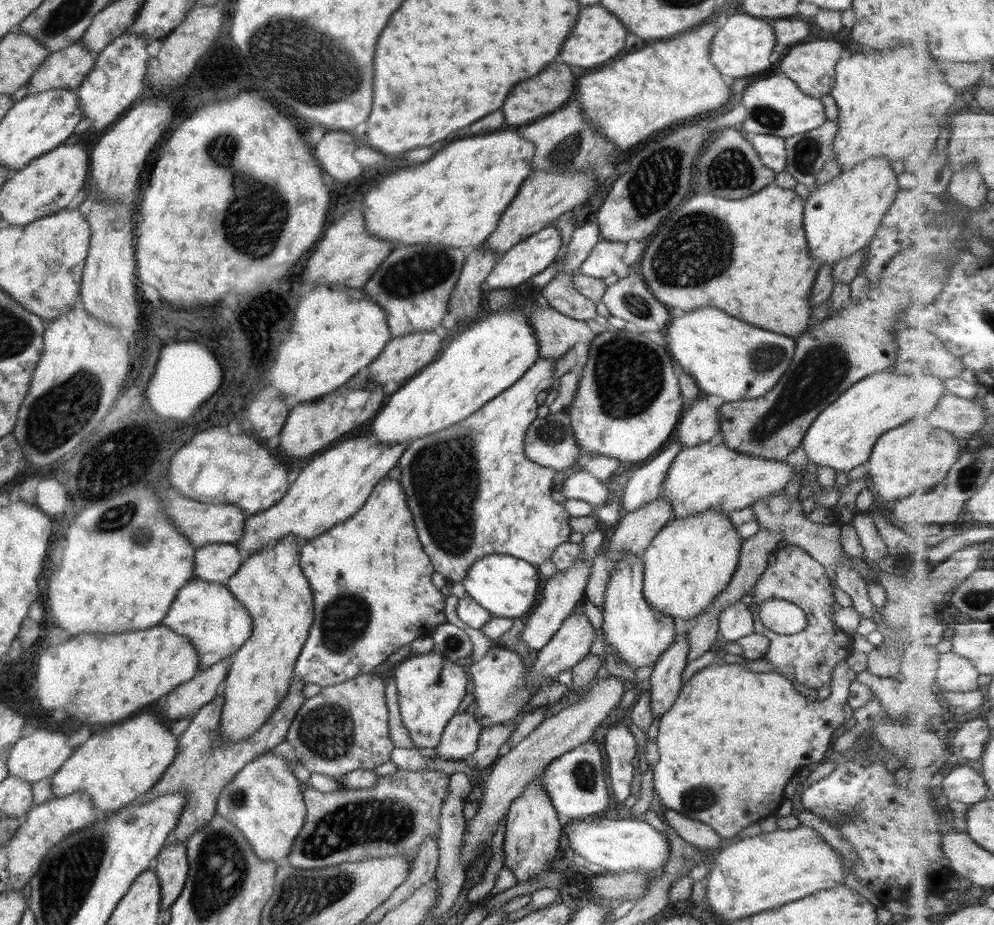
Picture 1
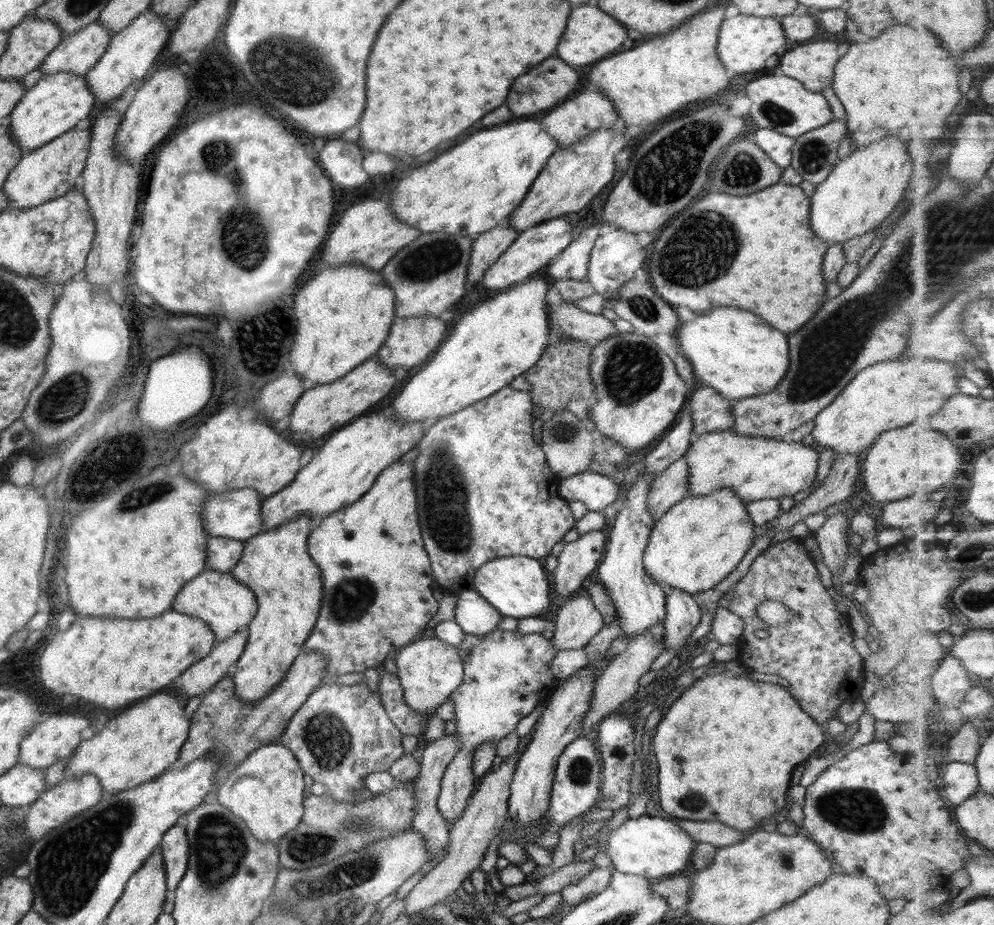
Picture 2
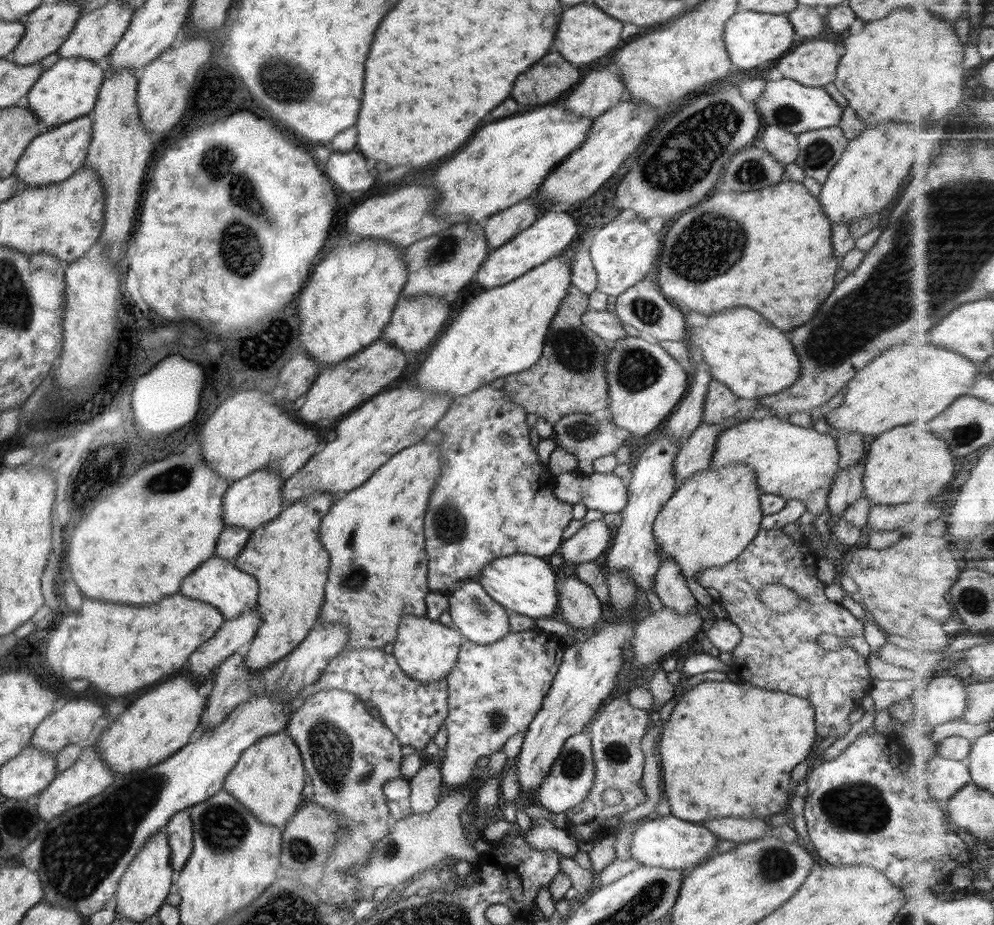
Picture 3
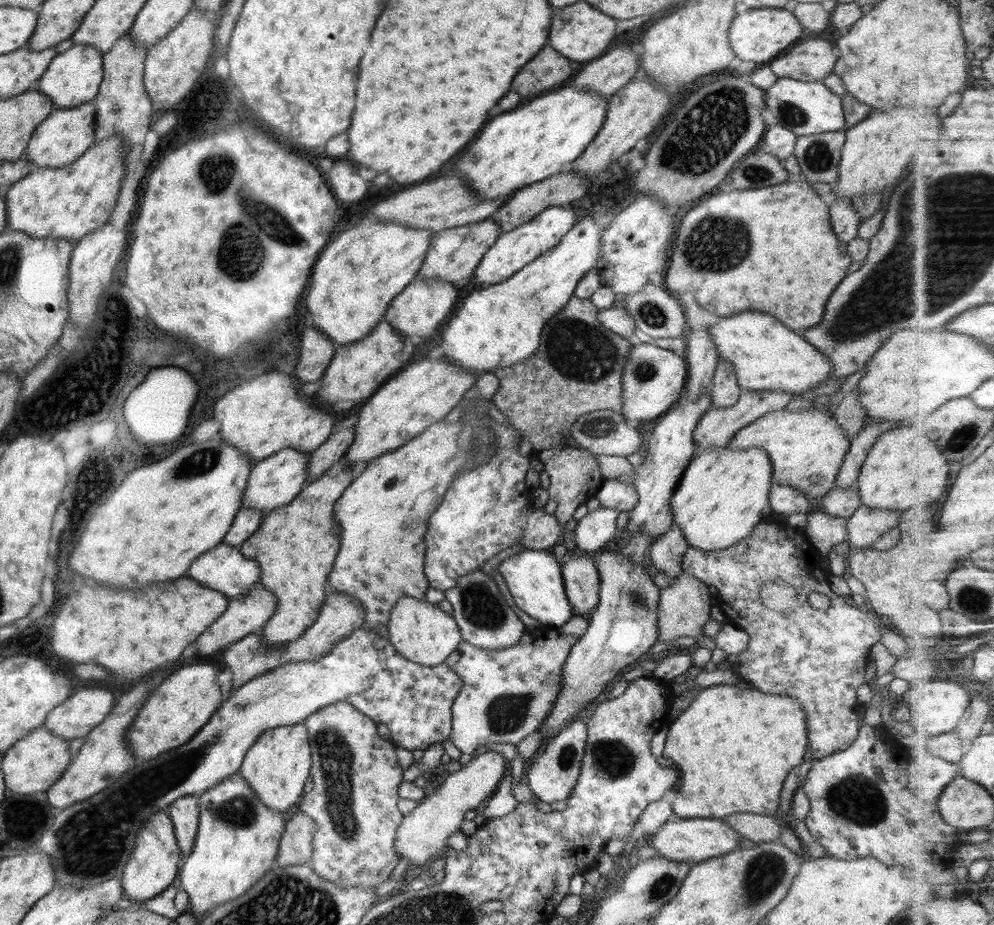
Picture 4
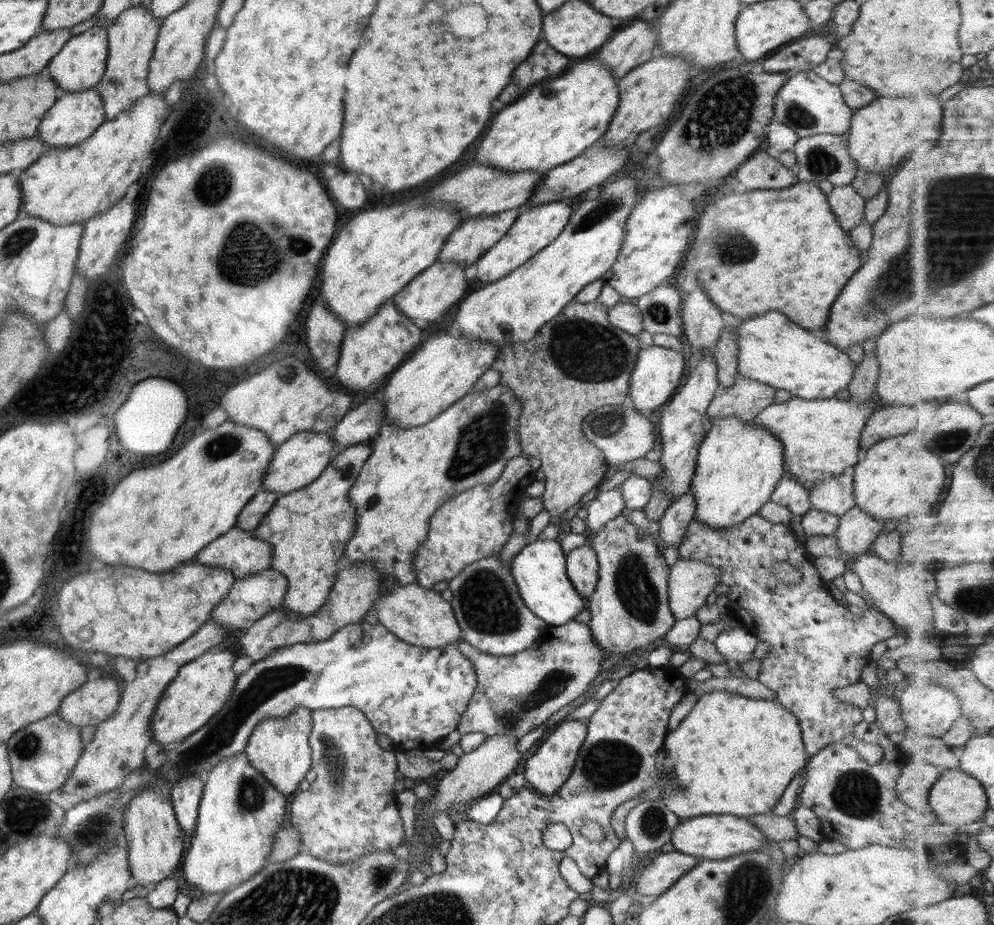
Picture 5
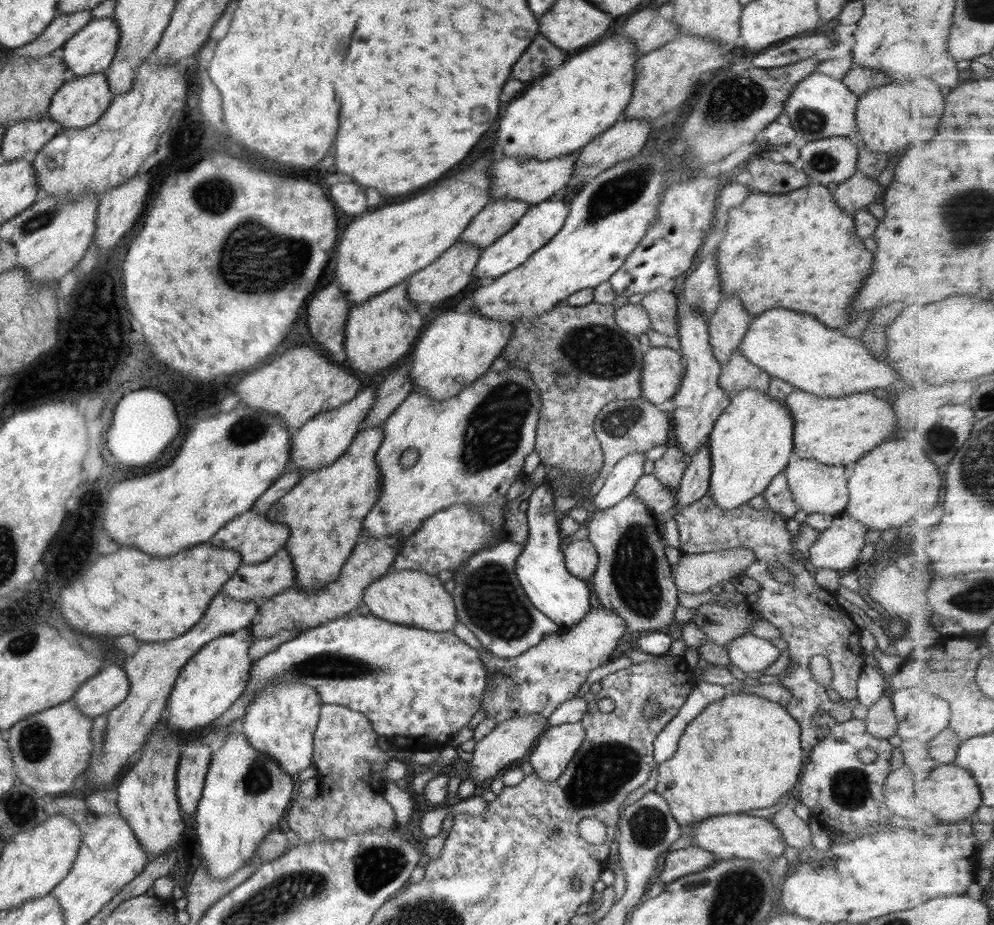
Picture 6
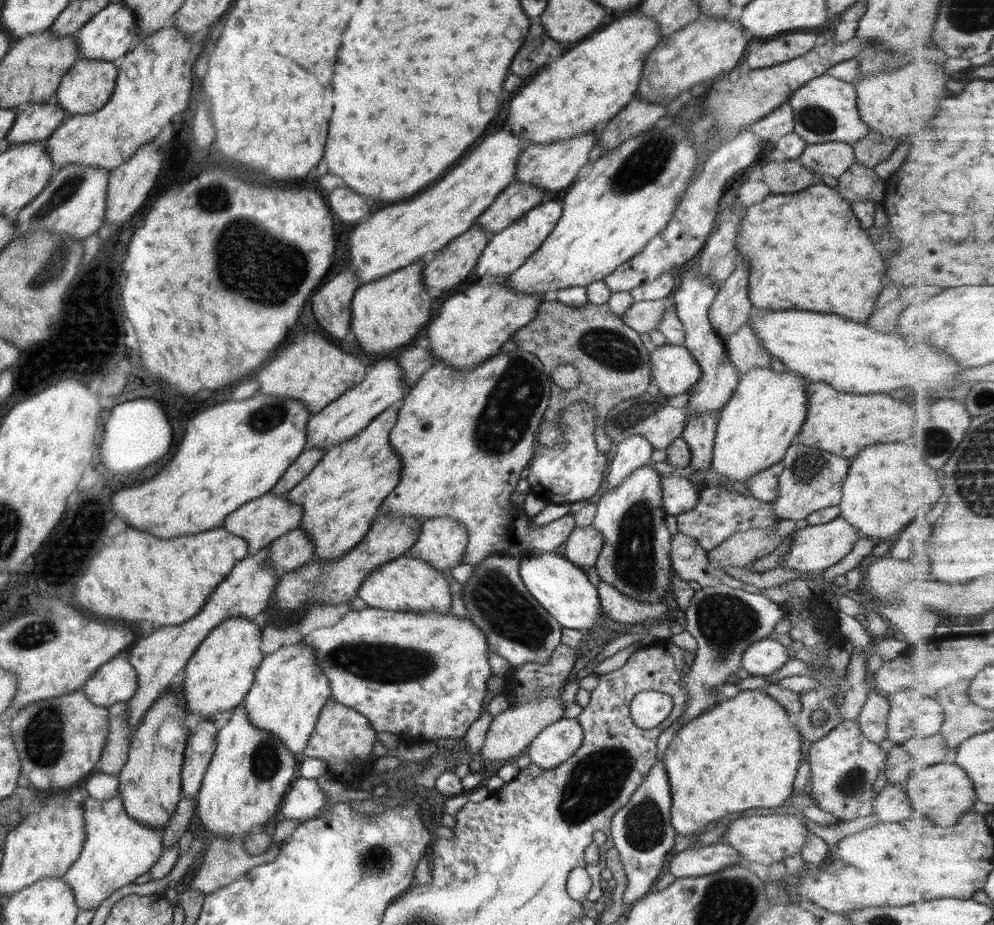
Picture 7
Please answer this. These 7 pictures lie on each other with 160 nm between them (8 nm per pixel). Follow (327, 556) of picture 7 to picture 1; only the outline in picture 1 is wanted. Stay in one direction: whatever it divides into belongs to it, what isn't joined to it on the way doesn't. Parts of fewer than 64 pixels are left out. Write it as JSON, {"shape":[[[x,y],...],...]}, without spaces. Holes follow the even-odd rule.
{"shape":[[[293,534],[285,536],[276,543],[261,548],[240,565],[240,568],[228,579],[228,590],[246,607],[253,620],[250,638],[231,655],[232,664],[221,688],[224,697],[220,717],[220,737],[222,742],[242,742],[266,724],[266,720],[288,695],[293,680],[294,666],[298,655],[307,641],[313,618],[313,594],[309,580],[299,565],[299,549],[302,542]]]}

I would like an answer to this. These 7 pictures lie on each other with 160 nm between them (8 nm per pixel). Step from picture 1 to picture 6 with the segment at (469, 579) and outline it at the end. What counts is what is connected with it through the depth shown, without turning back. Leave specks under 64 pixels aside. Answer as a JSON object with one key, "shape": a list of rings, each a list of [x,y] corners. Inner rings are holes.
{"shape":[[[546,483],[530,485],[525,496],[529,507],[526,510],[529,535],[520,556],[516,559],[515,573],[525,595],[542,614],[561,628],[575,626],[590,609],[590,590],[583,580],[572,576],[565,567],[560,549],[559,524],[554,515],[554,493]]]}

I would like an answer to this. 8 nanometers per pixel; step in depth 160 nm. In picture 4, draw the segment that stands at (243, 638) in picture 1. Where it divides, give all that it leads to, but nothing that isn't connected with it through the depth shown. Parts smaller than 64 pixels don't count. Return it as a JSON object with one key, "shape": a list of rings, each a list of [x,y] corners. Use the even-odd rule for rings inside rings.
{"shape":[[[222,542],[192,561],[186,576],[197,580],[206,588],[221,592],[230,601],[232,598],[246,595],[253,585],[259,582],[260,573],[260,565],[253,558],[246,558],[238,546],[230,546]]]}

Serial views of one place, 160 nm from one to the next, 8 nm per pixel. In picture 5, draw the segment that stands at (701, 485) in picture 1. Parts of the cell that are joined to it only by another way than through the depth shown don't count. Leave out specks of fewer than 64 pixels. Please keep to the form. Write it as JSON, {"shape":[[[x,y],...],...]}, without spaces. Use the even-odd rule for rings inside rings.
{"shape":[[[835,396],[828,399],[804,399],[792,397],[784,403],[772,403],[753,418],[753,424],[763,426],[774,436],[779,438],[784,447],[784,467],[792,478],[798,480],[804,488],[811,488],[812,482],[817,480],[828,480],[832,476],[842,474],[848,467],[854,468],[859,462],[861,450],[861,432],[872,408],[867,402],[854,402],[853,400],[839,400]]]}

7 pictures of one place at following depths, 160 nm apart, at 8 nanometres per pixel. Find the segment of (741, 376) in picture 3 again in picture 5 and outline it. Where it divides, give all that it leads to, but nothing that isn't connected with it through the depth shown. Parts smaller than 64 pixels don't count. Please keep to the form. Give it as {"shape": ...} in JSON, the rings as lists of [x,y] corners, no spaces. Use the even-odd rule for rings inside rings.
{"shape":[[[780,312],[748,318],[736,328],[736,334],[739,348],[737,374],[775,390],[788,390],[792,397],[808,400],[832,398],[836,392],[847,388],[857,369],[846,352],[806,334],[804,328],[790,322]]]}

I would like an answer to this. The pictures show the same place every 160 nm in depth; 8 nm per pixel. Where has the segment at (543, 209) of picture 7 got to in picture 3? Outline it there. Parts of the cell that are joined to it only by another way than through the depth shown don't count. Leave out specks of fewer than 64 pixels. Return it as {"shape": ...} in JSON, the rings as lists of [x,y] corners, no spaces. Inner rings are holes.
{"shape":[[[562,208],[546,211],[528,229],[511,238],[506,245],[494,249],[477,270],[475,281],[482,284],[484,289],[490,289],[516,280],[528,270],[550,261],[566,250],[572,241],[576,240],[576,230],[576,222],[570,214],[562,212]]]}

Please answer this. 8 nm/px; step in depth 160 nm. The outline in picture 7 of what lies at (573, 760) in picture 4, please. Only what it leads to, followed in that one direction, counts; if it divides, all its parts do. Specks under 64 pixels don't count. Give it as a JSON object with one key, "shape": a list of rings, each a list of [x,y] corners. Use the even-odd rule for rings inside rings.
{"shape":[[[562,717],[544,728],[525,753],[536,766],[552,769],[568,760],[580,748],[582,741],[583,729],[577,718]]]}

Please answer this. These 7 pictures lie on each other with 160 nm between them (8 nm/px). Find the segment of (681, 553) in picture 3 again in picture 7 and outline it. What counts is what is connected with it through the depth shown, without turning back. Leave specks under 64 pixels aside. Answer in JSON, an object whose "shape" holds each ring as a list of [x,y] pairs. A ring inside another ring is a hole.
{"shape":[[[768,365],[766,368],[755,366],[741,375],[729,401],[720,410],[713,440],[711,475],[744,483],[765,468],[781,462],[808,412],[806,383],[803,376],[791,370],[776,373]]]}

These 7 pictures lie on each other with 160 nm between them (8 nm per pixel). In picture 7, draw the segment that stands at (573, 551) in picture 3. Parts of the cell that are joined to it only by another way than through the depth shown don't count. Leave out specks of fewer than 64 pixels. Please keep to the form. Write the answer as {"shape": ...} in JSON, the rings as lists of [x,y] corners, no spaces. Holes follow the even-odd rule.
{"shape":[[[633,434],[626,440],[619,442],[611,468],[608,466],[606,490],[611,491],[615,486],[624,482],[637,468],[652,462],[654,450],[655,448],[650,442],[639,434]]]}

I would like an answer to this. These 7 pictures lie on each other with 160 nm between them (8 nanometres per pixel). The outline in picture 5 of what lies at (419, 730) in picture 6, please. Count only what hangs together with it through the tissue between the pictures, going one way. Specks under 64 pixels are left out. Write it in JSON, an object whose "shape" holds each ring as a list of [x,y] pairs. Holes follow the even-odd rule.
{"shape":[[[363,620],[356,624],[348,624],[326,640],[281,646],[273,650],[268,657],[252,664],[246,673],[238,677],[236,690],[232,692],[230,702],[226,702],[203,728],[196,730],[182,742],[162,746],[165,760],[159,763],[153,772],[161,774],[170,787],[183,776],[205,774],[225,758],[245,752],[252,730],[262,720],[288,716],[299,706],[314,711],[339,709],[350,705],[364,713],[376,733],[388,736],[402,751],[433,748],[457,730],[460,717],[476,692],[476,684],[478,681],[474,673],[474,664],[458,650],[457,642],[451,642],[441,648],[422,648],[396,638],[380,623],[372,625]]]}

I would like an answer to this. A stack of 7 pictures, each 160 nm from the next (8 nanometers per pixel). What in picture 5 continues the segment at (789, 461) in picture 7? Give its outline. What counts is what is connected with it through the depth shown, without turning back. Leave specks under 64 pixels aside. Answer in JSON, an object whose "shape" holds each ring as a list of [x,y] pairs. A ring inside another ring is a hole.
{"shape":[[[848,467],[838,476],[812,482],[811,488],[808,488],[812,509],[826,511],[840,517],[852,507],[856,507],[853,478],[854,468]]]}

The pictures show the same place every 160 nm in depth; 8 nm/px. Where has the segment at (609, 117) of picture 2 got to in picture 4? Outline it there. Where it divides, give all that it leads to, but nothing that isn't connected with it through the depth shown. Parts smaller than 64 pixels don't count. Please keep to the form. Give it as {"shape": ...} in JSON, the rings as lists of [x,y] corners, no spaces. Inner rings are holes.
{"shape":[[[620,44],[614,50],[587,62],[580,74],[575,72],[569,82],[608,99],[626,86],[639,68],[639,58],[628,44]]]}

